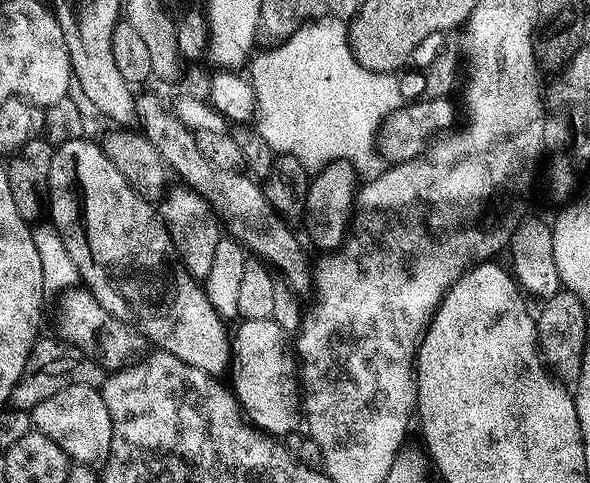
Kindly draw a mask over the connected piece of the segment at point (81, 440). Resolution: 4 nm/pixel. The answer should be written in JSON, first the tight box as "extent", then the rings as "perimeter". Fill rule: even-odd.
{"extent":[31,384,111,467],"perimeter":[[[75,384],[47,396],[43,404],[35,404],[31,412],[33,429],[43,436],[55,440],[59,448],[68,456],[70,463],[100,467],[109,458],[111,452],[111,414],[103,400],[100,389],[95,386]]]}

